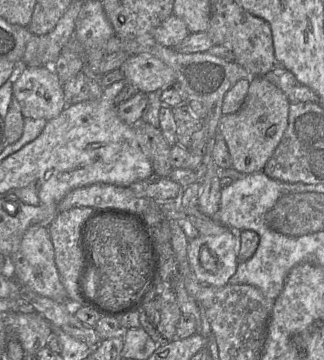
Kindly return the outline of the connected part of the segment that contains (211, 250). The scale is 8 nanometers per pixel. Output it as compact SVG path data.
M228 228L219 235L200 235L190 240L187 254L201 283L223 287L236 272L238 249L238 233Z

